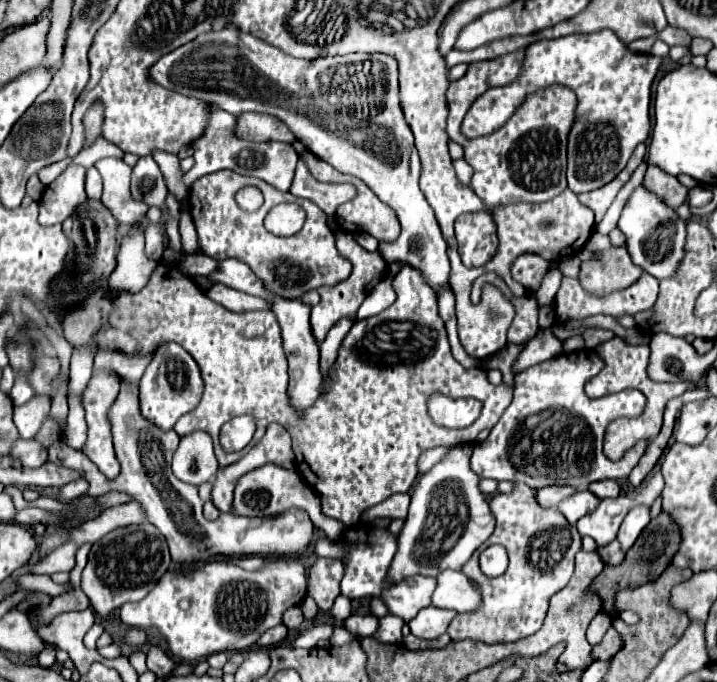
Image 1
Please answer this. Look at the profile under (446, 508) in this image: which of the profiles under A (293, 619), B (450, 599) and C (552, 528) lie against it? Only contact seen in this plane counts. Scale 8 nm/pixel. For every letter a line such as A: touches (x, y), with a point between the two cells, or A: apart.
A: apart
B: touches (450, 569)
C: touches (488, 537)

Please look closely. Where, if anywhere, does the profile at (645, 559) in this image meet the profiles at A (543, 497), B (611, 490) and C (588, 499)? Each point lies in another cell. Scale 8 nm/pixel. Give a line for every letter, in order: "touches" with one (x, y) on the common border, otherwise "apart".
A: apart
B: apart
C: apart

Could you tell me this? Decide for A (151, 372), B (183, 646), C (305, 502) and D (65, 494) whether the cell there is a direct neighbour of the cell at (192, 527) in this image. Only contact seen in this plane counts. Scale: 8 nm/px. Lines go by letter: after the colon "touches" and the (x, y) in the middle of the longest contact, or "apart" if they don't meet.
A: touches (144, 416)
B: touches (205, 561)
C: touches (279, 514)
D: touches (88, 483)

